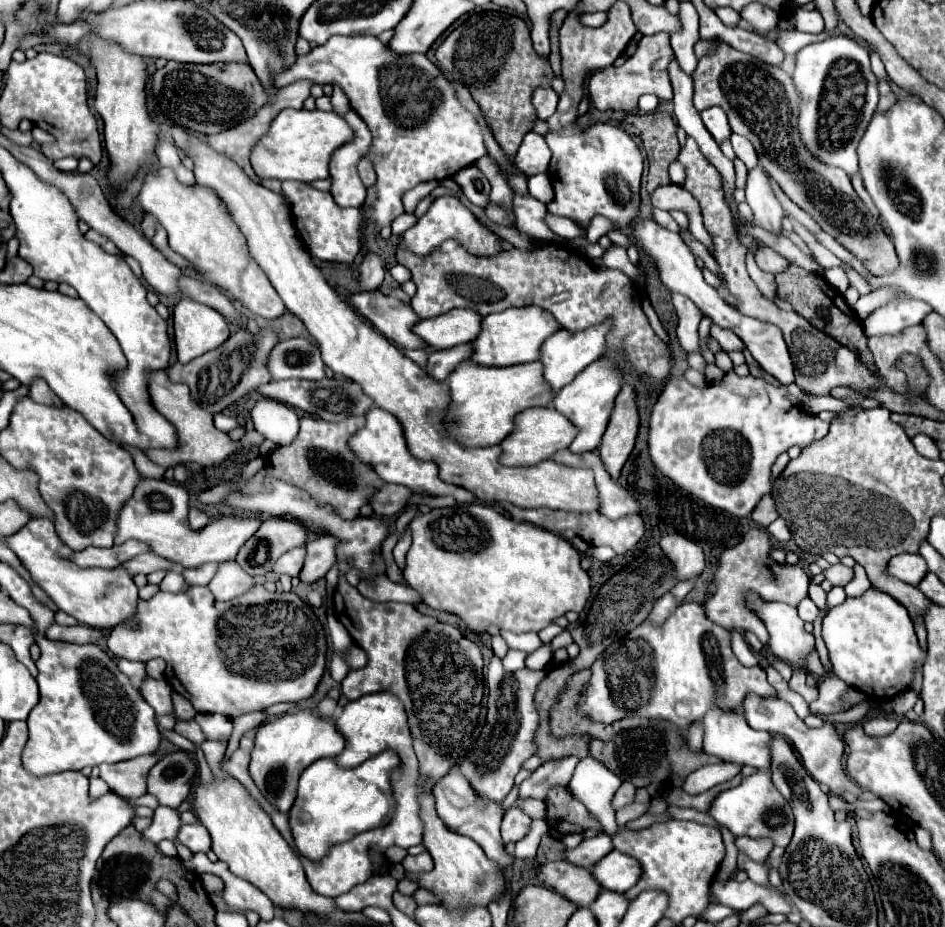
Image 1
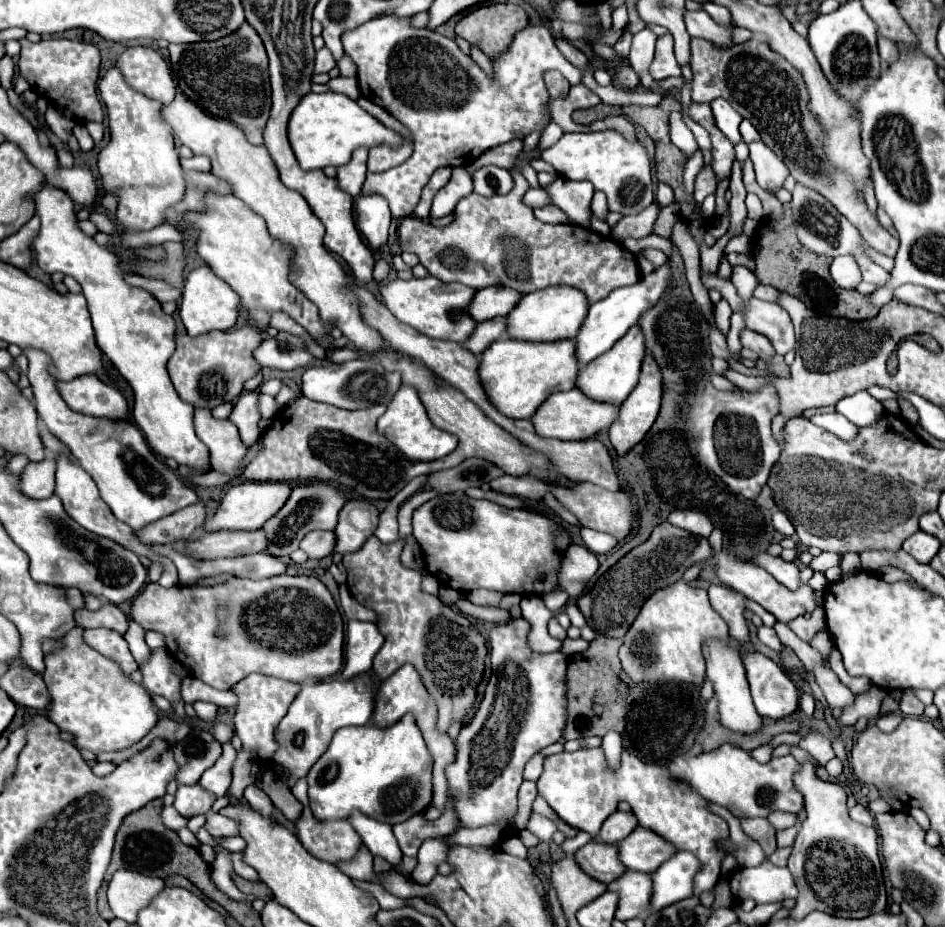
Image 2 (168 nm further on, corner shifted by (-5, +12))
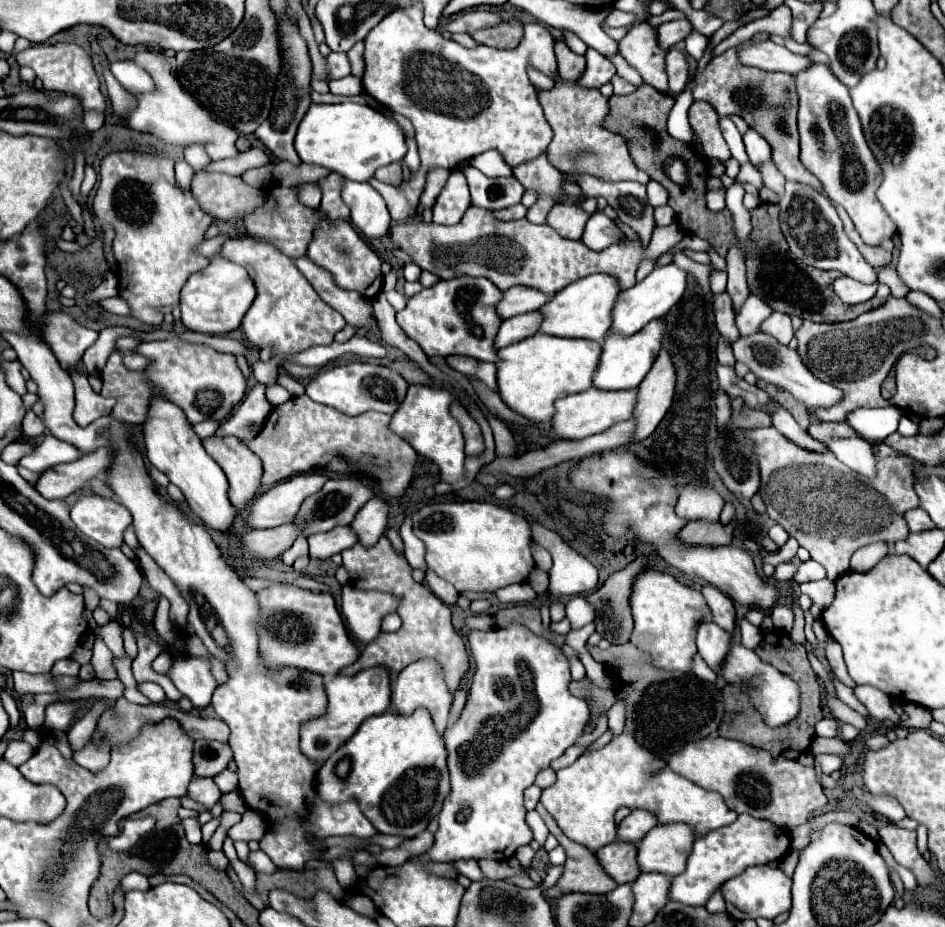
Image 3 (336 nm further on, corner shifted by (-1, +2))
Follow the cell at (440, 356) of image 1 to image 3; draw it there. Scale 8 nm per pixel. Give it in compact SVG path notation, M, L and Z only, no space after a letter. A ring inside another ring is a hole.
M528 312L528 314L504 320L494 338L494 348L504 348L504 346L520 342L528 336L534 336L538 332L538 320L540 320L538 312L532 312L532 314Z

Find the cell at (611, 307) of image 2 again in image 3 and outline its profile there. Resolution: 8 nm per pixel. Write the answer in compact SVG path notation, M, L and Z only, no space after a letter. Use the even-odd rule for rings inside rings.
M676 264L668 266L656 266L642 282L636 282L636 286L624 290L618 294L614 308L610 312L610 334L620 334L620 336L630 336L644 328L648 322L664 316L684 294L686 288L686 272L680 270Z

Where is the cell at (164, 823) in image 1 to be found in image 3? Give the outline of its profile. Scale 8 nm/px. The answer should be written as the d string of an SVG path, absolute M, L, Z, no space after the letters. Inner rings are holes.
M204 778L204 780L192 780L188 786L188 798L192 798L194 802L206 806L206 810L210 810L218 800L220 800L220 790L216 788L212 778Z

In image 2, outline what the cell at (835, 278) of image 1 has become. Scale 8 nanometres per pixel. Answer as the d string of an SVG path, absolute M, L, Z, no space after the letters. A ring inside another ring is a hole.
M838 256L830 266L830 274L834 282L844 290L854 290L862 282L858 264L854 262L852 256Z

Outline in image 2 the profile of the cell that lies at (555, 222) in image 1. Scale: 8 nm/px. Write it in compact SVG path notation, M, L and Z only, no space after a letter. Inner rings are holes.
M530 188L530 190L524 194L522 202L526 202L526 206L530 206L530 208L542 208L542 206L550 204L548 194L546 194L542 188Z

